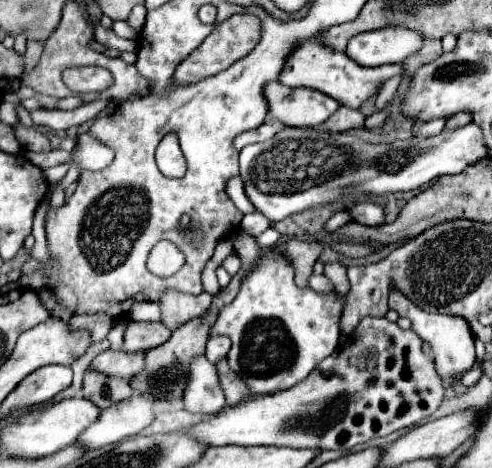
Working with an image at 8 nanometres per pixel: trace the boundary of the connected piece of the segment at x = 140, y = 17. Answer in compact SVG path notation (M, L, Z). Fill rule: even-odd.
M137 5L137 7L131 11L129 19L127 19L127 23L129 23L129 25L137 31L137 33L143 29L143 23L145 23L145 13L147 13L145 5Z

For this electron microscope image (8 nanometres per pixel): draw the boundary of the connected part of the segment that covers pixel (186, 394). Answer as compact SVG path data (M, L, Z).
M197 355L191 361L187 381L189 383L183 391L183 401L185 401L187 411L211 415L211 413L221 411L227 405L219 379L217 379L215 365L209 363L205 355Z

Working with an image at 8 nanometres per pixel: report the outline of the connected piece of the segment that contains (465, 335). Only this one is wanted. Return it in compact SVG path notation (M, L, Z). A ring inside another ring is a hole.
M391 287L389 293L389 307L395 309L401 317L409 317L413 323L413 331L429 343L433 357L435 357L435 367L439 375L447 381L447 385L453 381L453 377L461 377L465 371L469 371L475 363L475 347L473 347L473 335L471 327L465 319L451 317L451 315L435 315L435 313L425 313L421 307L417 307L413 301L409 301L397 287Z

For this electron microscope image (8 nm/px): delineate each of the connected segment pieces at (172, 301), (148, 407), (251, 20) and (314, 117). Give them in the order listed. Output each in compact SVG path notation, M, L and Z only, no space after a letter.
M163 291L163 299L159 299L161 321L167 329L175 331L183 323L201 317L209 309L211 299L209 293L181 295L179 291Z
M145 395L125 399L101 411L99 419L79 435L79 443L85 449L101 449L111 443L119 443L127 437L139 435L155 421L155 401Z
M231 15L223 23L217 23L207 39L177 67L175 83L195 83L205 79L207 75L217 73L219 69L227 69L233 61L247 55L261 39L261 19L255 15Z
M279 81L267 83L269 115L289 127L317 127L327 121L341 103L321 91L307 87L287 87Z

